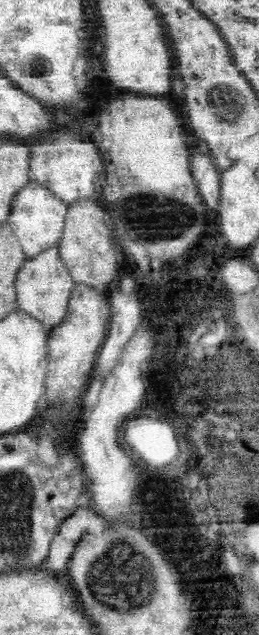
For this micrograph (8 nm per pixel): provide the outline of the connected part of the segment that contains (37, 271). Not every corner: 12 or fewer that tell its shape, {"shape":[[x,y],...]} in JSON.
{"shape":[[57,248],[26,259],[19,310],[49,333],[69,311],[76,282]]}

